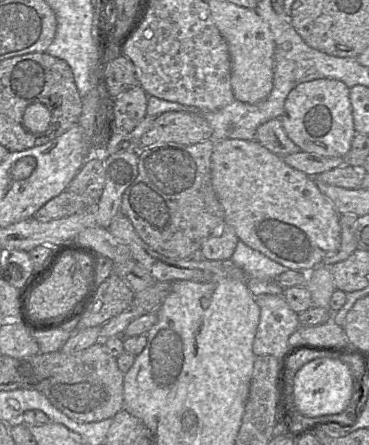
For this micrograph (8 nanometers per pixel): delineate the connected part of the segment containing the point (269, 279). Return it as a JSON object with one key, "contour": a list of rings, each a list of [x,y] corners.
{"contour":[[[241,240],[230,260],[246,273],[247,287],[255,297],[263,294],[283,295],[283,289],[275,282],[278,275],[289,270],[283,265],[250,248]]]}

